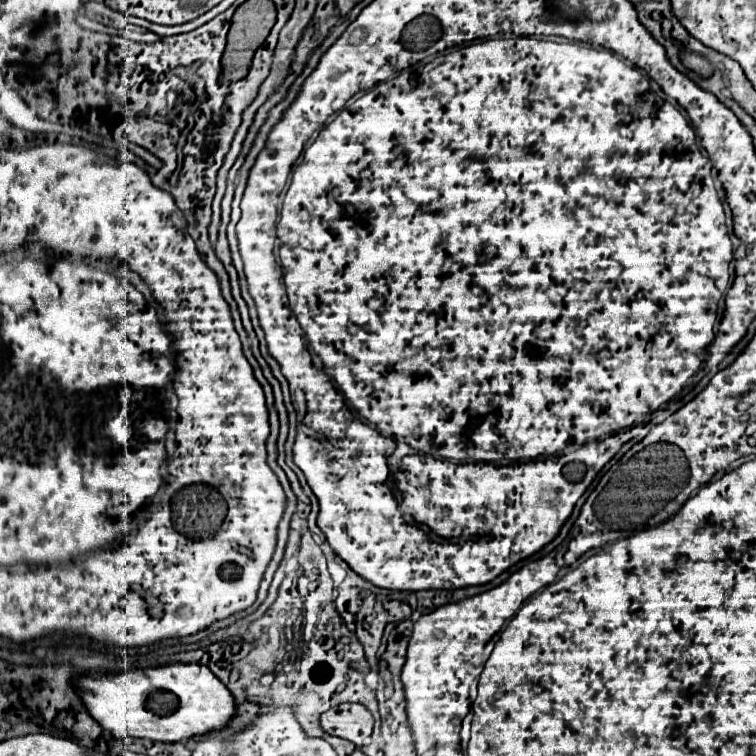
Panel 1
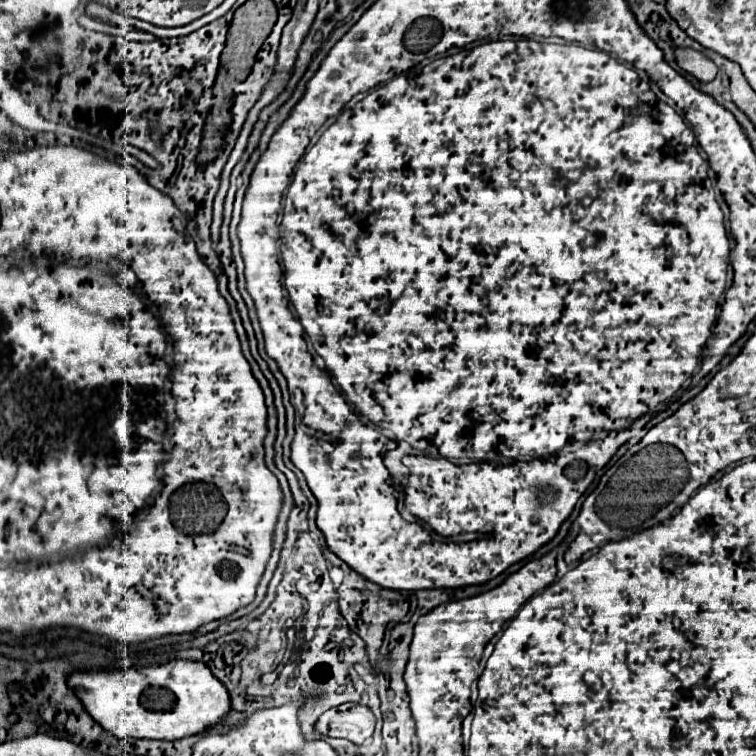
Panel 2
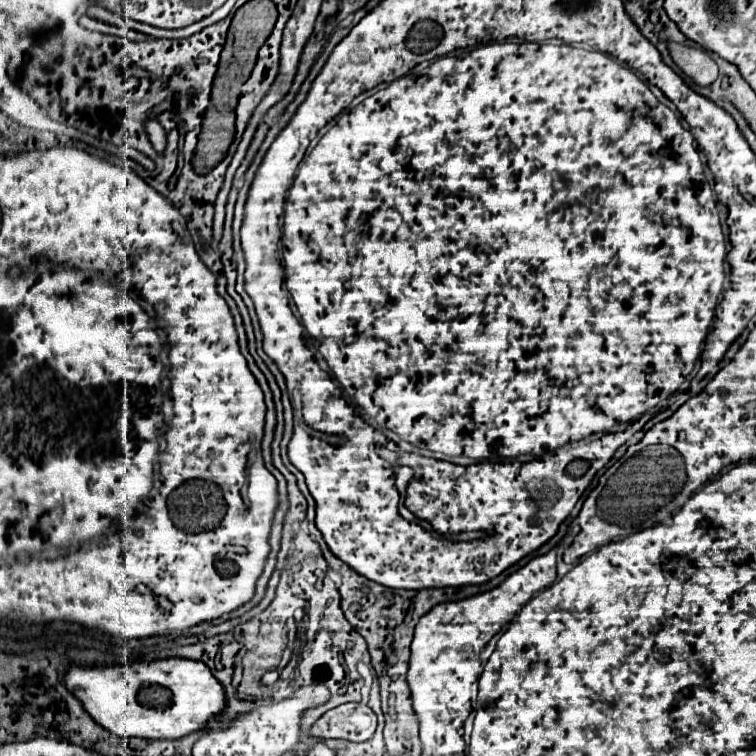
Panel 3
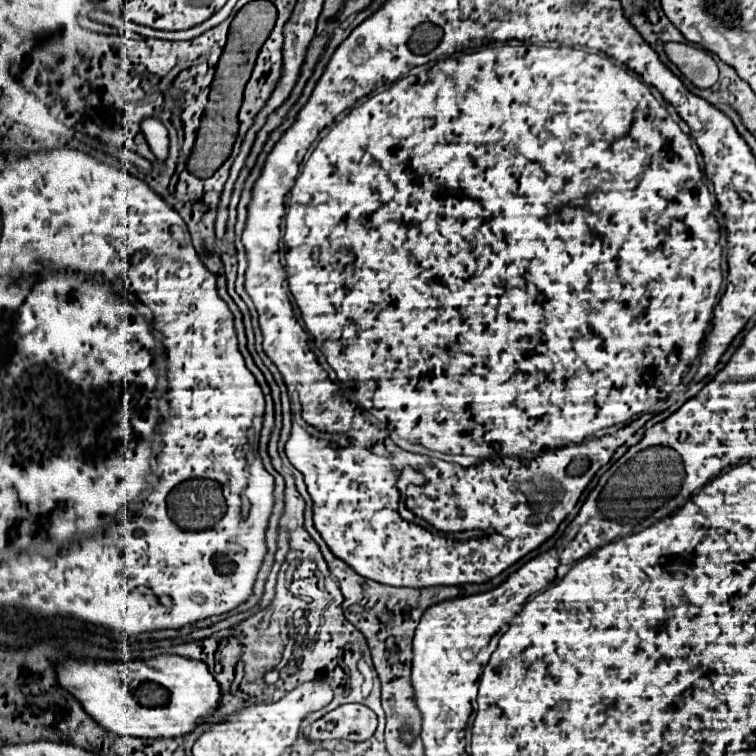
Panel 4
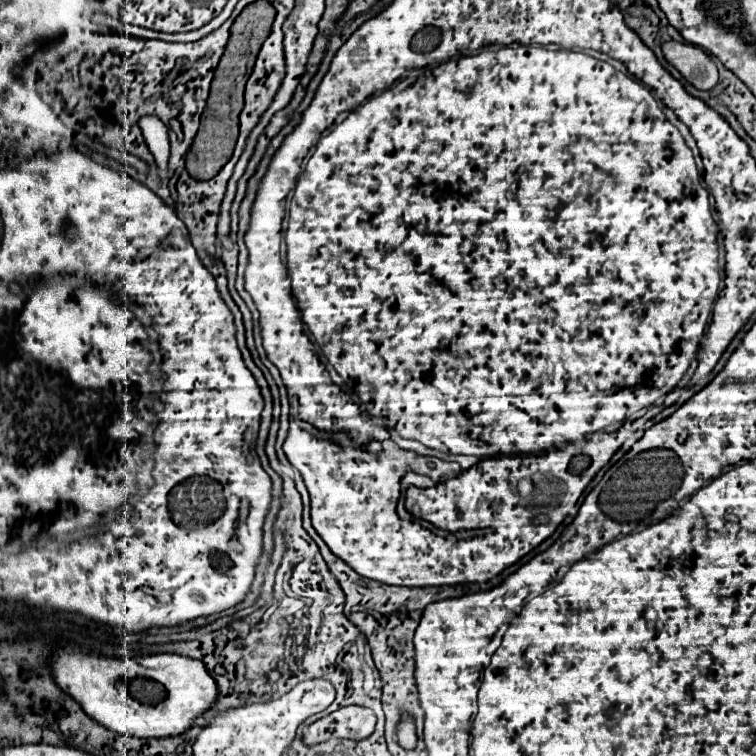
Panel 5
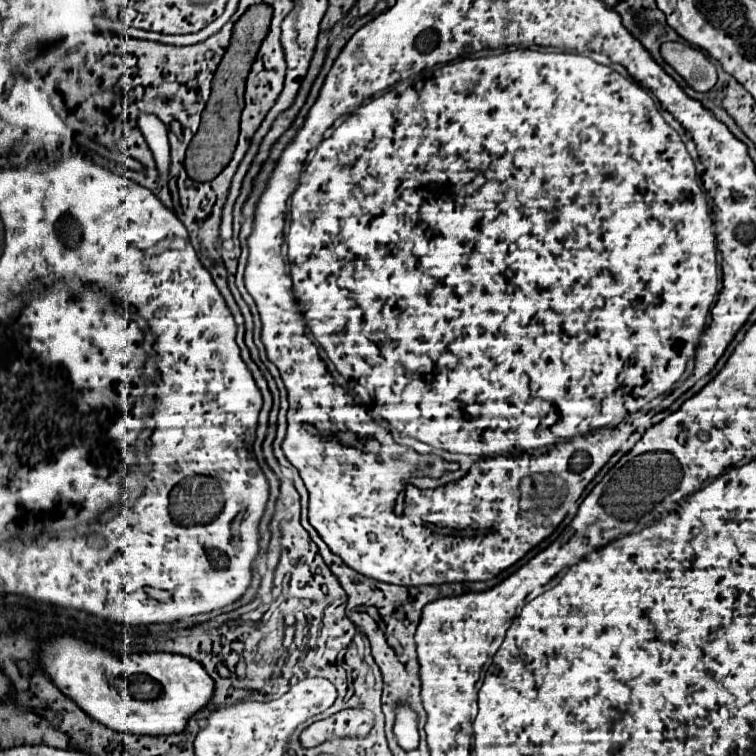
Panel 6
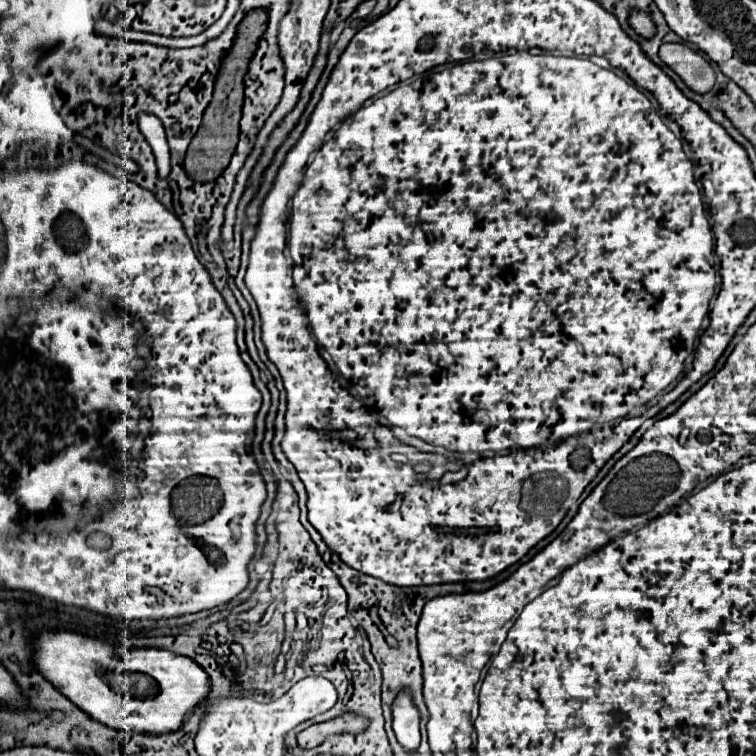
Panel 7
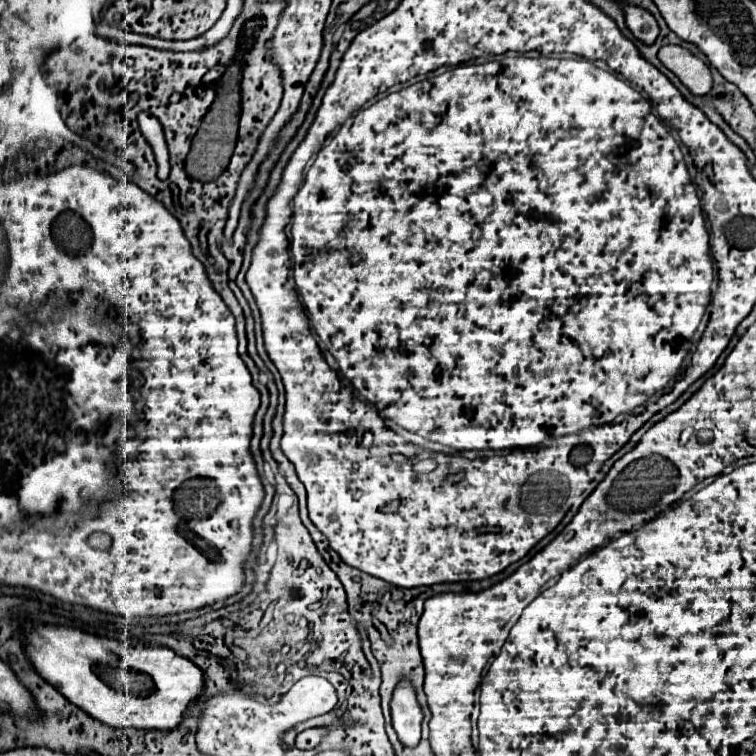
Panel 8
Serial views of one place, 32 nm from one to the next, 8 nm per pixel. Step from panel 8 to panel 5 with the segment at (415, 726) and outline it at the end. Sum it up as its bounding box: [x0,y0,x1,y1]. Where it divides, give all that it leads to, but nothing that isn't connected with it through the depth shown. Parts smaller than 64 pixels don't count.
[398,716,418,750]

